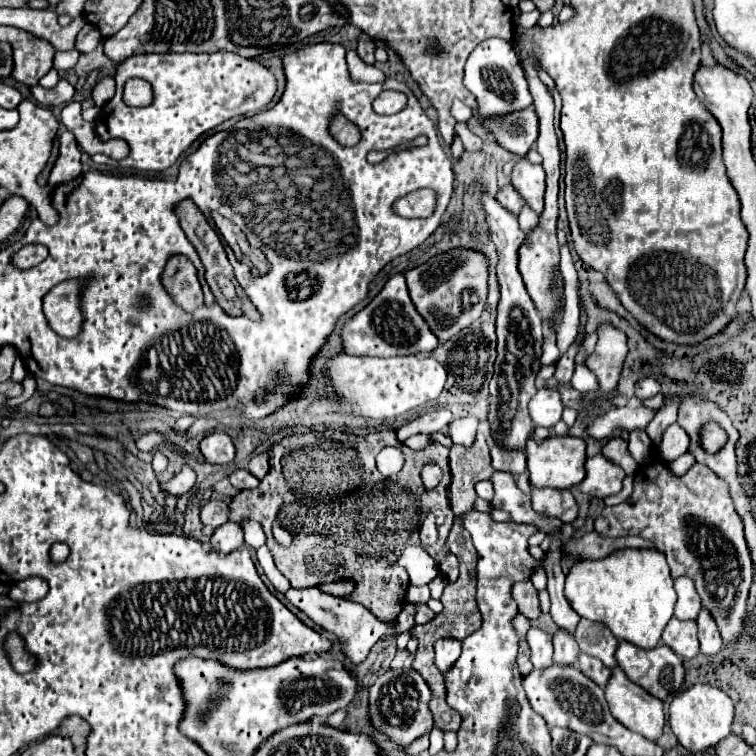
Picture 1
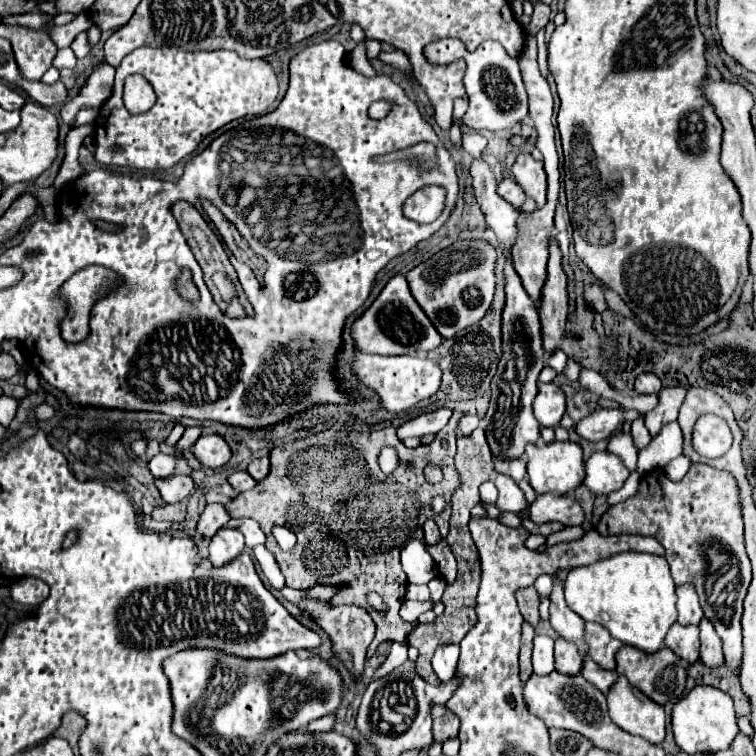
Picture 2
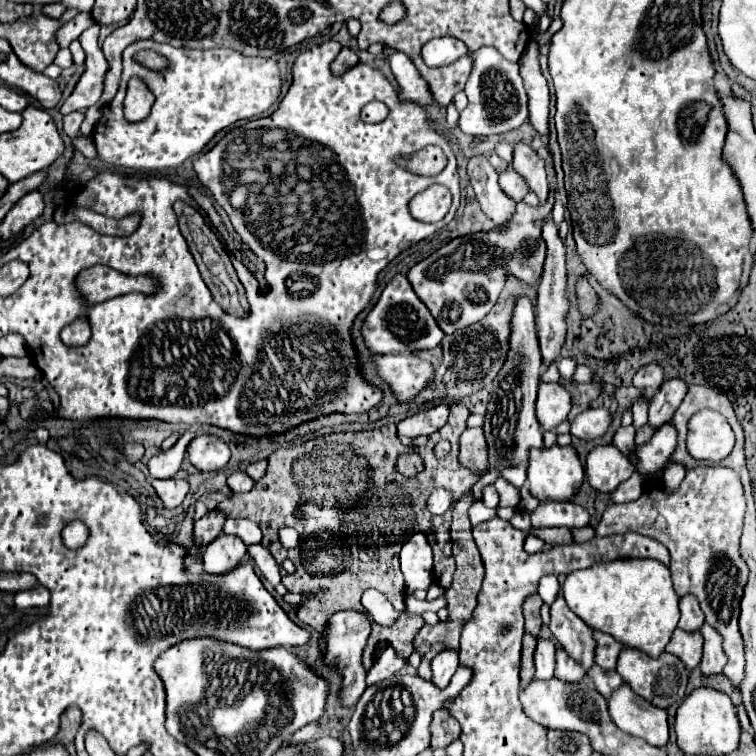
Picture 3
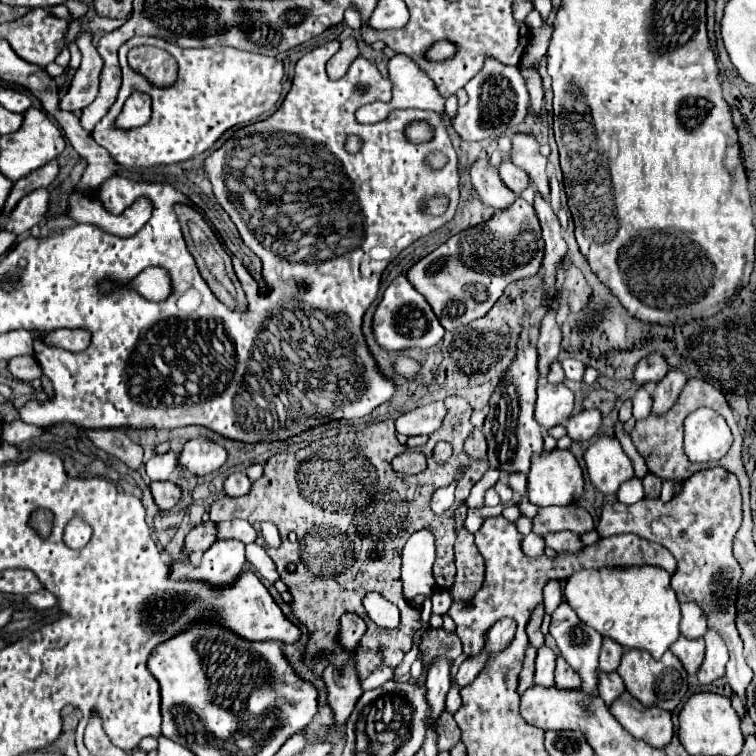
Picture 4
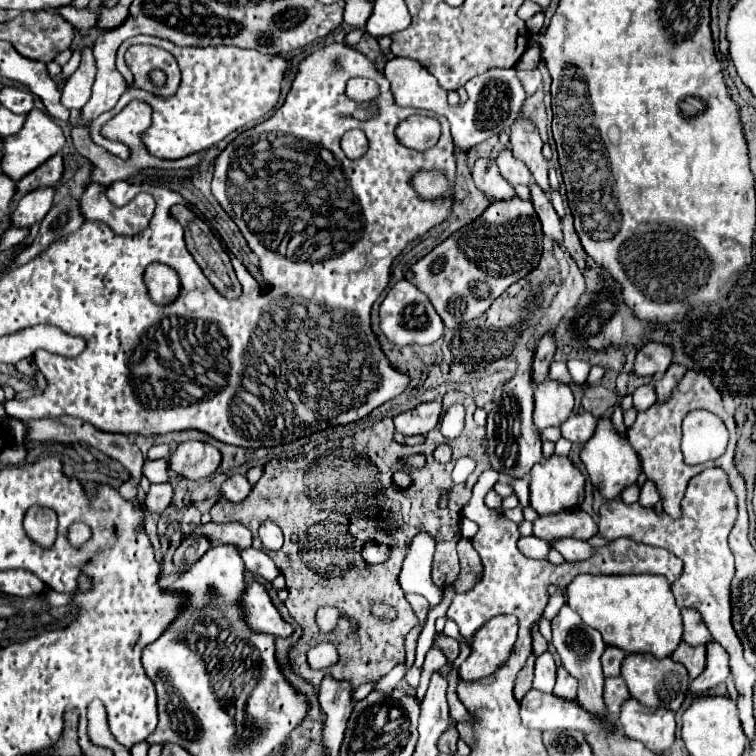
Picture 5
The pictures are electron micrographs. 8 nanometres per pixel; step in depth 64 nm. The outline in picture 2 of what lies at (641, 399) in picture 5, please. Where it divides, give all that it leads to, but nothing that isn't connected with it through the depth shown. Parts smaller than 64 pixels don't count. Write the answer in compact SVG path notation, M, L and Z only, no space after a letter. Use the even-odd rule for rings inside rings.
M636 418L636 420L632 422L632 436L634 436L634 440L636 440L636 446L638 446L638 448L648 446L648 440L650 440L652 436L646 432L644 418Z

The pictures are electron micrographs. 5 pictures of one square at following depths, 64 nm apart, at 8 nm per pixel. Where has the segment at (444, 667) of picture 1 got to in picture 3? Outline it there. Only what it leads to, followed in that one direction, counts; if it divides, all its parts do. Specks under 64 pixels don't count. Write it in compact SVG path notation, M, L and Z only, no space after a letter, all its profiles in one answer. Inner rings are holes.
M444 650L432 660L432 678L430 682L436 688L446 688L450 684L450 678L454 676L458 668L458 652Z

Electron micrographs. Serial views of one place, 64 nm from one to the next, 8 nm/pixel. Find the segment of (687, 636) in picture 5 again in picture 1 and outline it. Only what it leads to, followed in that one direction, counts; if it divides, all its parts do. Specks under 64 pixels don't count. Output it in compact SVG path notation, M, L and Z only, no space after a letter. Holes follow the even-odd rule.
M688 578L674 580L674 588L678 594L674 616L678 620L696 620L698 612L700 612L700 596L696 596L696 588L694 588L692 580L688 580Z

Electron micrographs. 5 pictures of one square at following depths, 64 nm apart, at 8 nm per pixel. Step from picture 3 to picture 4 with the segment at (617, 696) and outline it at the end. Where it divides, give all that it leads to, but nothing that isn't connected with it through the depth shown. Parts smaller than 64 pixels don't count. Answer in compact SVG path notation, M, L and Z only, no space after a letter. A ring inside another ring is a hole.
M628 692L612 704L614 718L638 740L644 740L652 748L666 748L674 736L672 714L658 706L644 706Z

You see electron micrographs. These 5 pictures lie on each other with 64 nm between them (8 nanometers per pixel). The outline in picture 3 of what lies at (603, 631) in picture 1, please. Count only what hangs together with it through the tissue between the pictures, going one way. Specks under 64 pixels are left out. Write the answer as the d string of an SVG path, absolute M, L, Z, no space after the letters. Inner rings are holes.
M596 632L596 642L598 642L596 664L604 670L614 670L618 654L622 650L622 644L604 632Z

